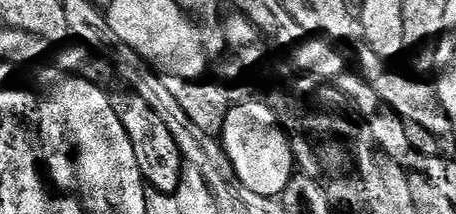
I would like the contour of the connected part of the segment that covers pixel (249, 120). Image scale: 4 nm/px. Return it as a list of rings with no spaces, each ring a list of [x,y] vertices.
[[[246,102],[234,105],[224,115],[221,143],[229,162],[233,166],[235,176],[253,194],[282,197],[285,186],[296,171],[295,159],[291,156],[291,141],[288,133],[283,133],[275,125],[276,113],[268,104]]]

